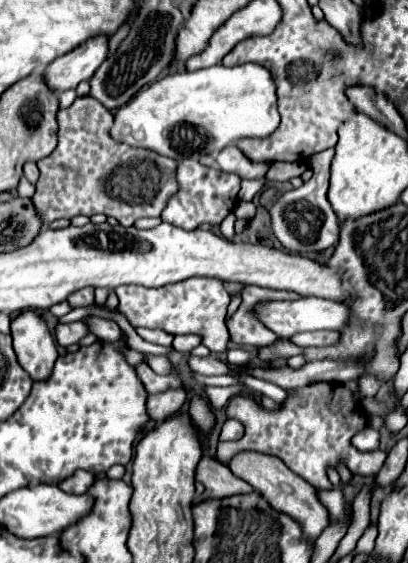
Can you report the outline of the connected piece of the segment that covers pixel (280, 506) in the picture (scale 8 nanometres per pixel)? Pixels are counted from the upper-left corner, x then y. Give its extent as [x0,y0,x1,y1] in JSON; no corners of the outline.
[228,450,328,540]

